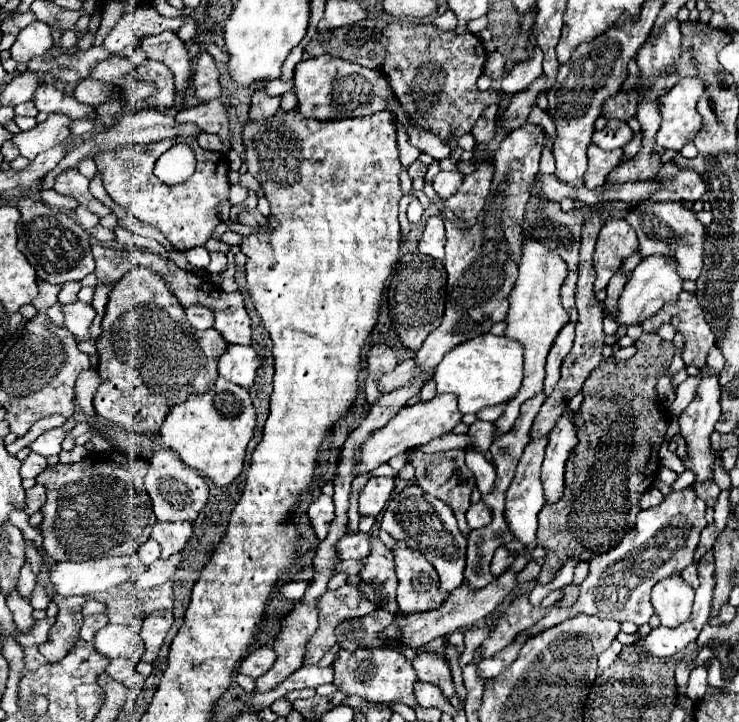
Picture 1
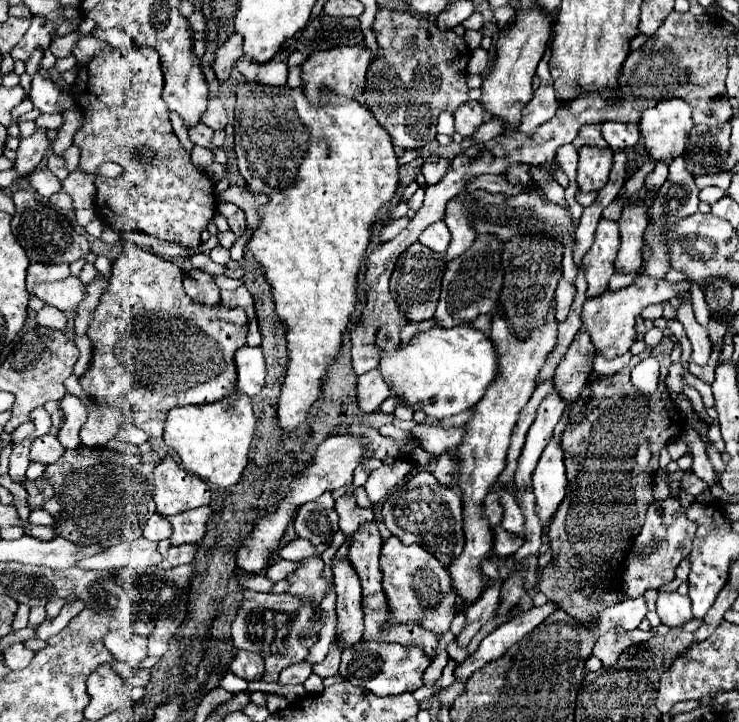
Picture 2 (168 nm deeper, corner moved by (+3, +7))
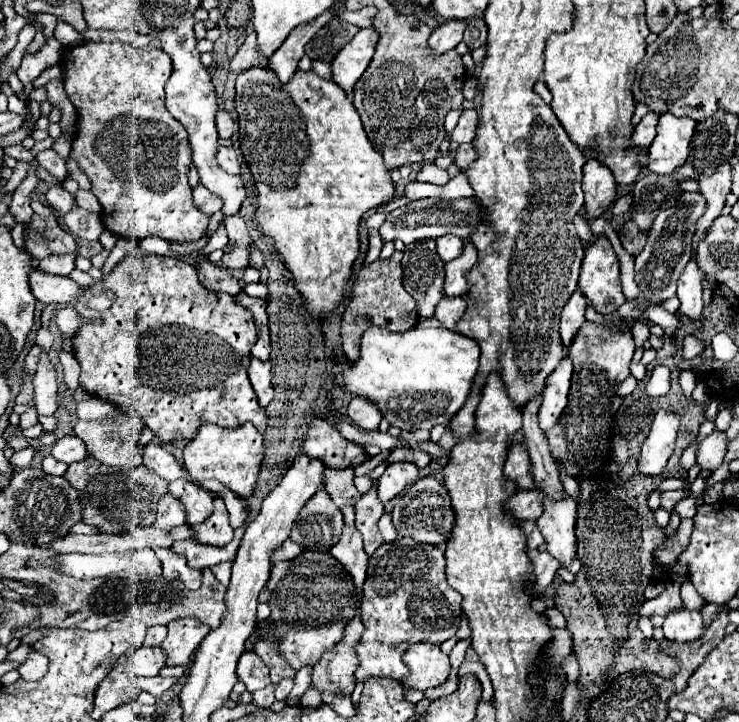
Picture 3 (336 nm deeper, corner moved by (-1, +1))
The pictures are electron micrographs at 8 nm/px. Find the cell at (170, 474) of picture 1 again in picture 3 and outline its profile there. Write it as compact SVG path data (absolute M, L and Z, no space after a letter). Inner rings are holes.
M176 479L168 485L168 489L174 497L178 497L184 503L188 525L198 525L212 515L214 497L210 491L198 487L196 483L192 483L188 479Z

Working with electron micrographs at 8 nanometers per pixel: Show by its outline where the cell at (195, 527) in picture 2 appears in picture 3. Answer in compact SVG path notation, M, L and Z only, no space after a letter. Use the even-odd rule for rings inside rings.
M220 497L214 499L214 513L200 523L198 527L192 527L196 533L196 541L206 545L228 545L232 541L232 527L228 523L228 511L224 507L224 501Z

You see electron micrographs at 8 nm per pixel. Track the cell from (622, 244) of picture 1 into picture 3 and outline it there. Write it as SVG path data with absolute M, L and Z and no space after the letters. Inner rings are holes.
M598 237L588 249L580 269L580 291L598 313L614 313L624 301L618 257L606 237Z

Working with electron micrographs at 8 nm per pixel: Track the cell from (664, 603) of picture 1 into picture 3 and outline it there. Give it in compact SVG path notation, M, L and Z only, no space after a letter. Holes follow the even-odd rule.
M670 611L672 615L664 619L662 631L668 641L696 641L704 635L704 621L698 611Z

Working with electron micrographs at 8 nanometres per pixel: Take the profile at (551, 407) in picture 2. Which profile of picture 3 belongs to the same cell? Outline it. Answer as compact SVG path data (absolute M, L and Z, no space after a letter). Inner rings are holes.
M564 357L560 361L560 365L548 377L546 389L542 393L544 399L542 399L542 405L538 411L542 431L548 431L550 427L554 427L554 423L558 423L560 413L564 411L564 407L568 403L570 377L572 377L572 361L568 357Z

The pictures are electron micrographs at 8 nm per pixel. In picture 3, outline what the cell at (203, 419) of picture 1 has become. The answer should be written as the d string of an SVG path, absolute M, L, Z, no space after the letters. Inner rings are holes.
M246 423L238 429L222 429L214 425L202 425L198 435L184 449L184 467L196 481L218 479L240 497L250 497L258 481L260 465L264 459L264 441L254 425Z

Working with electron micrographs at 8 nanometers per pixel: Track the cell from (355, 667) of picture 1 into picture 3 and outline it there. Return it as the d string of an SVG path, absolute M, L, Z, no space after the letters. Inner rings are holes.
M412 645L404 655L404 663L408 665L410 675L402 681L402 685L410 685L420 691L446 683L450 675L448 655L436 645Z

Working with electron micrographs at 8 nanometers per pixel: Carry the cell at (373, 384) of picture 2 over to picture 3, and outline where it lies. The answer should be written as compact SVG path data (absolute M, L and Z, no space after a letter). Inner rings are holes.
M352 399L350 407L348 407L348 417L352 419L354 425L358 425L364 431L374 431L378 429L382 415L378 411L378 407L374 407L374 403L364 401L364 399Z

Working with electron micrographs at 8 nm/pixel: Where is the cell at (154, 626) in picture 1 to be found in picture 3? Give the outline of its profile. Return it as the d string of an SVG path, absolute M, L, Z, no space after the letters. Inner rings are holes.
M188 617L178 619L168 625L168 637L162 641L162 649L168 655L168 665L186 665L200 645L200 641L208 635L210 627L200 619Z

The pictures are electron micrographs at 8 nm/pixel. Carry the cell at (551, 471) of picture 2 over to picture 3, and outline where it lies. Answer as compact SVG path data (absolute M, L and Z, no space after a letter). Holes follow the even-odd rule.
M546 497L544 513L536 521L546 539L548 553L562 565L570 565L576 557L576 517L576 501L572 501L572 497L560 503Z

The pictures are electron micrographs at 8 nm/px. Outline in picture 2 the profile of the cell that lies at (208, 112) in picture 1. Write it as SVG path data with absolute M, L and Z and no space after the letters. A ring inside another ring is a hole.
M210 97L208 109L202 115L202 123L208 125L214 131L220 131L220 129L226 127L226 111L224 111L224 105L218 97Z

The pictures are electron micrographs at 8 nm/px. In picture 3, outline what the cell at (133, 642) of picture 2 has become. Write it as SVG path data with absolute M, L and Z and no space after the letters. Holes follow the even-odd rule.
M134 647L128 651L128 667L142 677L154 677L166 665L166 653L160 647Z

